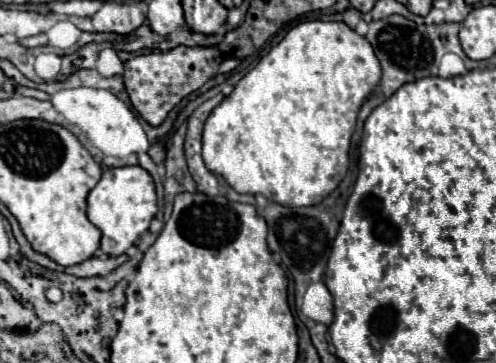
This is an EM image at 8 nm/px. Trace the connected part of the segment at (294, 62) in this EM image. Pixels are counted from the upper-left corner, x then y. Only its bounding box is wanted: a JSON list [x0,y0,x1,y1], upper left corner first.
[203,20,381,206]

